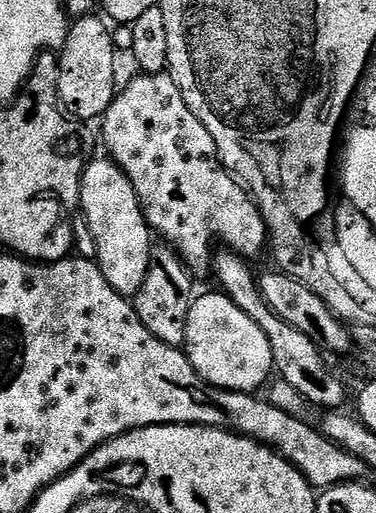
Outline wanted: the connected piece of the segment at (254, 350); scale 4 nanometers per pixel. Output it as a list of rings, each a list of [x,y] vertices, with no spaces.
[[[223,291],[208,292],[205,296],[197,295],[190,306],[190,314],[186,322],[186,338],[183,351],[188,353],[188,360],[198,370],[198,374],[207,384],[213,388],[225,388],[231,392],[255,393],[268,380],[268,375],[273,375],[272,351],[270,350],[270,338],[250,322],[246,314]]]

